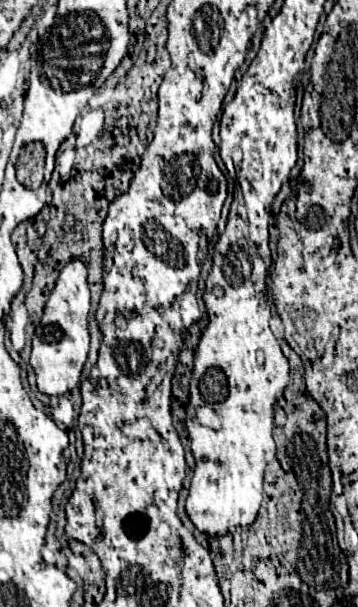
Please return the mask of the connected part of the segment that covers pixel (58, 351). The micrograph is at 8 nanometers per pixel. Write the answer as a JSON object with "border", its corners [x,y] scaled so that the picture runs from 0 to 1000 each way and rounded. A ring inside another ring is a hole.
{"border":[[[198,425],[170,445],[154,474],[126,501],[115,537],[92,554],[87,603],[103,616],[103,639],[131,652],[176,652],[221,636],[223,621],[249,580],[249,534],[243,517],[254,511],[243,438],[221,425]]]}

